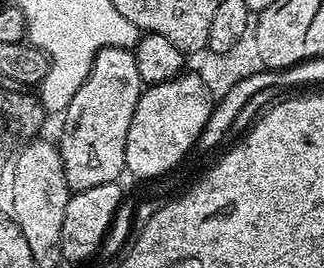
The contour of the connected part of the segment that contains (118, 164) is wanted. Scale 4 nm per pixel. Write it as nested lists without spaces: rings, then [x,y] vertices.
[[[105,47],[95,56],[85,83],[77,87],[77,95],[73,95],[69,107],[62,114],[63,134],[57,138],[65,179],[71,191],[113,183],[124,176],[129,123],[133,123],[133,111],[137,111],[144,88],[132,50]]]

